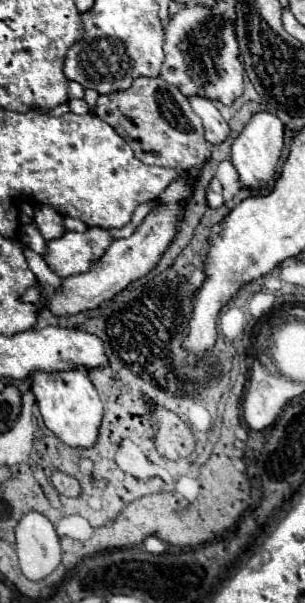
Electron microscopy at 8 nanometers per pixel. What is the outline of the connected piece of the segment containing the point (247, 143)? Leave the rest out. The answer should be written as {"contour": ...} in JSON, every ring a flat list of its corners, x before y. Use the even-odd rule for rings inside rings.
{"contour":[[267,111,253,115,253,119,245,125,243,133,235,139,235,143,231,147,231,163,237,169,241,187,259,191,259,189,265,189,267,183,275,177,277,161,279,161,279,155,283,149,283,133,285,133,285,127,279,121,279,117,273,113,267,113]]}

